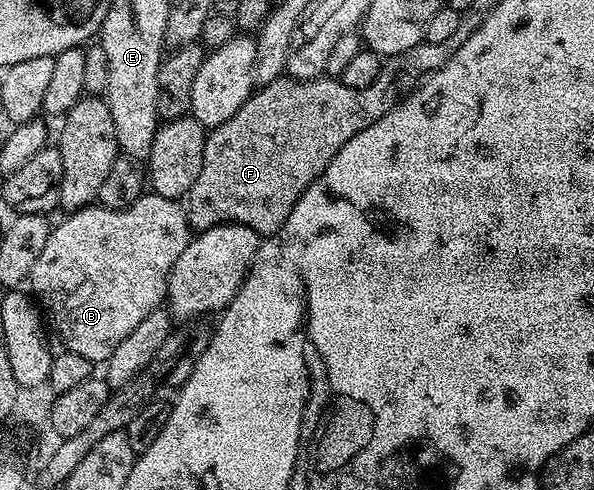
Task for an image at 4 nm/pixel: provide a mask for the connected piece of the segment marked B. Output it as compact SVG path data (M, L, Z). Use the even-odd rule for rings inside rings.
M145 194L137 198L130 206L122 210L110 210L99 206L89 206L87 208L78 208L67 213L68 216L59 225L53 227L50 238L46 238L46 247L42 249L42 254L38 254L38 262L34 262L34 270L30 270L27 283L32 284L30 289L36 304L42 309L47 323L54 331L60 335L60 340L67 351L74 354L82 354L82 358L93 362L106 362L110 354L114 354L114 349L125 340L128 335L138 327L138 322L146 318L154 309L161 307L165 303L168 295L168 279L170 270L174 270L174 262L178 262L178 254L186 250L190 239L190 229L188 226L188 214L185 205L178 200L162 198L155 194Z

